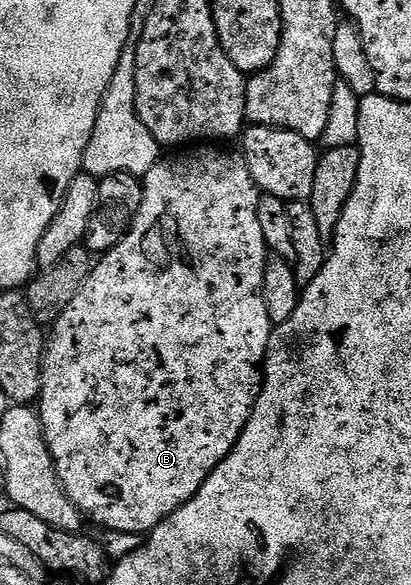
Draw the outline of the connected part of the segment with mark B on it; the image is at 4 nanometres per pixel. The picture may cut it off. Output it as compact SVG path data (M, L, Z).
M194 151L179 159L163 158L142 179L142 204L130 232L124 241L120 241L120 245L105 252L93 264L87 283L53 324L42 369L42 394L36 410L42 421L46 444L54 458L60 485L89 522L91 519L122 535L145 536L198 492L216 465L228 458L247 421L254 414L258 394L262 391L266 350L272 330L262 296L268 248L258 216L259 198L258 187L252 173L248 173L248 165L241 154Z

